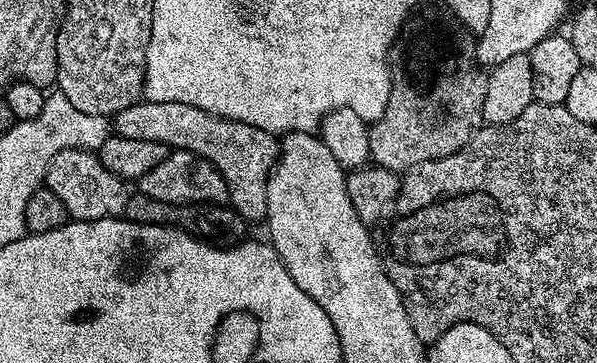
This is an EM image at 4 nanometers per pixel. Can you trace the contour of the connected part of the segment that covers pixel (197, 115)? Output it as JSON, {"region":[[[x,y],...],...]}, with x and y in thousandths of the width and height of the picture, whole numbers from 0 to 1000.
{"region":[[[253,275],[233,281],[191,311],[188,339],[191,339],[189,361],[208,380],[241,380],[241,391],[268,391],[285,413],[303,413],[340,430],[348,446],[355,446],[355,457],[362,457],[365,474],[370,474],[382,512],[384,570],[402,587],[405,603],[414,612],[444,609],[452,474],[466,449],[469,416],[469,386],[461,366],[444,364],[429,347],[415,347],[400,331],[377,331],[372,320],[358,320],[308,281],[255,281]]]}

